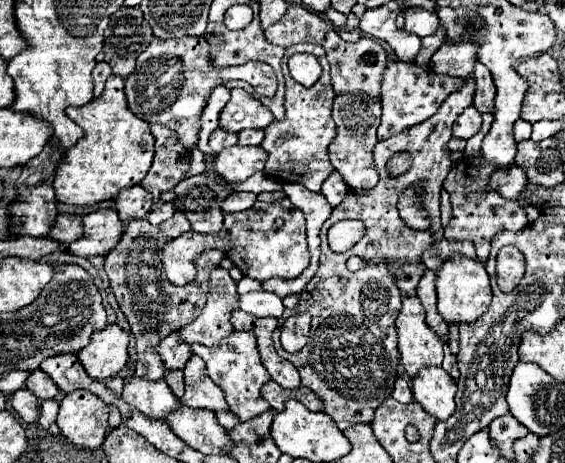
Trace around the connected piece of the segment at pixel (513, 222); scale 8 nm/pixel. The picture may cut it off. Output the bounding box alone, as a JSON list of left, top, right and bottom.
[444,157,528,261]

